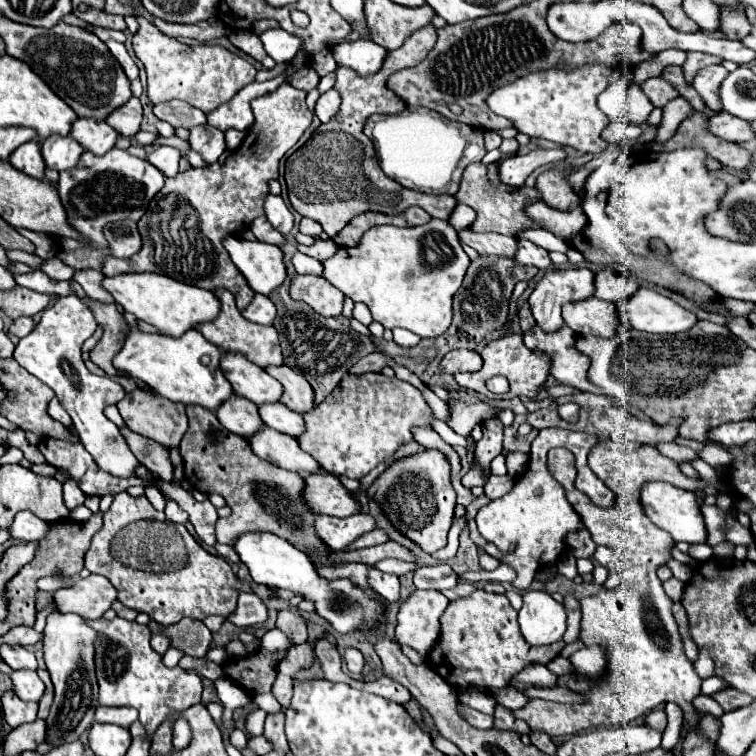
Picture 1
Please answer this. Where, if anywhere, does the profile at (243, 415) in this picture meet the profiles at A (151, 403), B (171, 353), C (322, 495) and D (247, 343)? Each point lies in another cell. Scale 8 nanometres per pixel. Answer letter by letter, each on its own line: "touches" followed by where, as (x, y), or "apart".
A: apart
B: touches (224, 402)
C: apart
D: apart

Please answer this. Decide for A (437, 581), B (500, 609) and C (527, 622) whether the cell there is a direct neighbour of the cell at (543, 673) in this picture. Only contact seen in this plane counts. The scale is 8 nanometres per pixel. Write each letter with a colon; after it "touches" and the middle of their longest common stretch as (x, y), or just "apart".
A: apart
B: touches (525, 667)
C: apart

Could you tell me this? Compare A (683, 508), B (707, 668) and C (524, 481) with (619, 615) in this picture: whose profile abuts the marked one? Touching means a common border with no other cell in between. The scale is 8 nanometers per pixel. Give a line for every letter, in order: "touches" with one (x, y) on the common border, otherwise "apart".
A: touches (646, 513)
B: touches (697, 672)
C: touches (600, 480)

